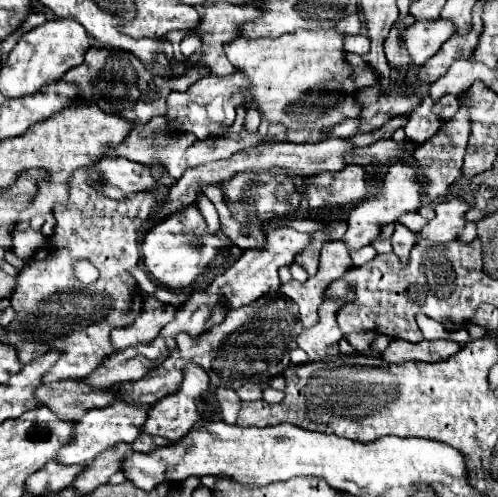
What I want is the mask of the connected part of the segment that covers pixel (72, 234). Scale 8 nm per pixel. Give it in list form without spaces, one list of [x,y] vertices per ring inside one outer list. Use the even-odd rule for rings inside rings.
[[[79,168],[69,176],[69,198],[53,208],[57,220],[53,236],[35,250],[17,276],[11,298],[11,308],[17,316],[5,326],[7,334],[1,338],[3,344],[17,350],[17,358],[23,364],[51,348],[61,352],[61,358],[43,376],[43,384],[89,376],[89,372],[113,352],[109,332],[137,318],[143,304],[143,292],[129,274],[129,268],[139,262],[137,230],[149,222],[149,214],[155,206],[157,198],[153,192],[111,200],[91,186],[89,170]],[[77,260],[93,262],[99,268],[99,280],[93,284],[79,282],[73,274],[73,262]]]

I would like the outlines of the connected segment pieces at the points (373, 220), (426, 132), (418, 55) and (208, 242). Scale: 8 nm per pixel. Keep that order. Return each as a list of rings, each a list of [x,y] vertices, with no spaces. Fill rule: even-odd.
[[[395,162],[387,176],[381,182],[381,190],[371,198],[371,200],[363,200],[357,208],[351,210],[349,218],[347,218],[347,232],[341,238],[347,244],[347,250],[359,250],[367,244],[371,244],[377,236],[379,236],[379,228],[381,224],[387,224],[389,220],[399,220],[399,216],[407,214],[407,212],[417,212],[421,206],[421,192],[423,192],[423,184],[415,178],[415,172],[409,164],[405,162]]]
[[[425,98],[423,104],[419,108],[415,108],[411,114],[409,114],[409,122],[405,126],[405,136],[415,142],[415,144],[423,144],[427,142],[433,132],[437,132],[437,128],[441,128],[443,120],[439,120],[431,108],[433,108],[433,100],[431,98]]]
[[[433,20],[433,22],[421,22],[405,28],[401,32],[401,40],[407,46],[407,52],[415,66],[425,64],[431,56],[437,54],[437,50],[445,44],[447,38],[453,36],[453,24],[447,20]]]
[[[190,206],[181,214],[175,214],[169,220],[163,220],[161,224],[153,226],[145,234],[143,244],[141,244],[141,256],[143,256],[145,270],[151,272],[151,276],[155,278],[157,284],[171,288],[171,290],[179,290],[179,288],[189,286],[185,282],[197,280],[197,276],[207,270],[207,264],[217,254],[229,254],[229,250],[227,250],[229,244],[231,244],[231,240],[227,236],[223,236],[221,232],[215,236],[209,234],[207,223],[198,208]]]

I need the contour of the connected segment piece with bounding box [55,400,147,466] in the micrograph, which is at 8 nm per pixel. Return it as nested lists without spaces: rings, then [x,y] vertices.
[[[117,400],[105,408],[89,410],[81,420],[75,422],[73,438],[57,452],[55,462],[65,464],[65,466],[89,464],[107,448],[111,448],[119,442],[133,442],[135,438],[141,436],[141,424],[145,422],[145,412],[147,412],[145,408],[129,408],[129,404],[125,404],[123,400]]]

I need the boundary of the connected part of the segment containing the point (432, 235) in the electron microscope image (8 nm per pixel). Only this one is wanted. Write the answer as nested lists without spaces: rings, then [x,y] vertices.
[[[447,198],[439,204],[435,204],[435,218],[429,220],[417,234],[417,240],[431,240],[435,244],[445,244],[457,238],[457,234],[465,226],[465,212],[469,210],[469,204],[461,198]]]

